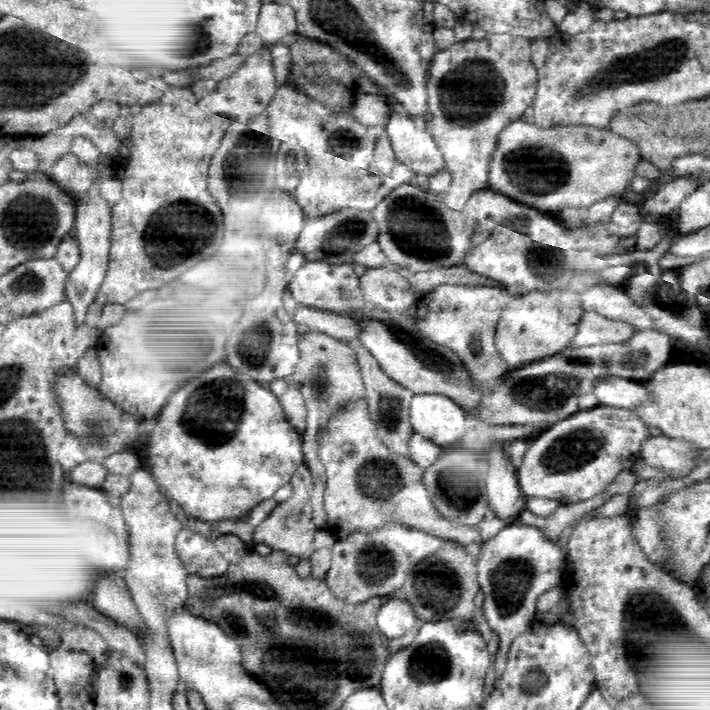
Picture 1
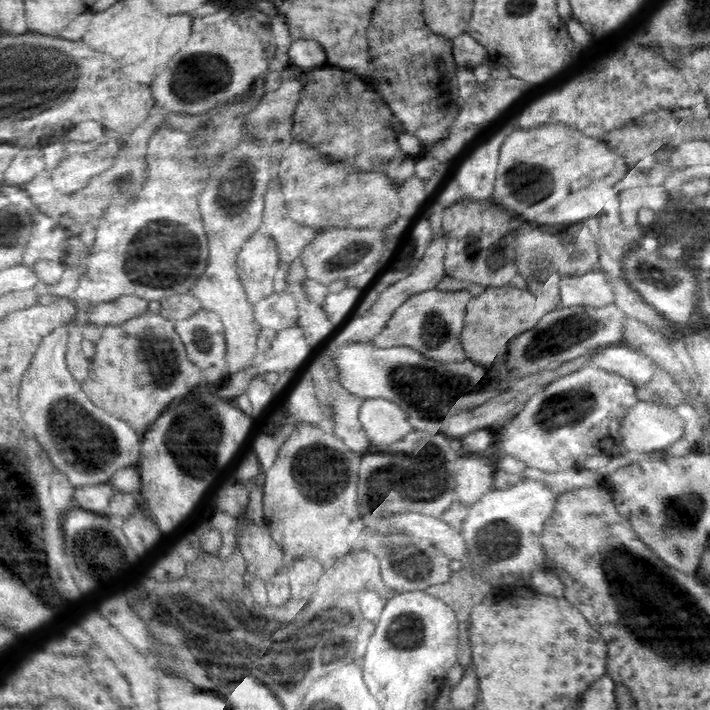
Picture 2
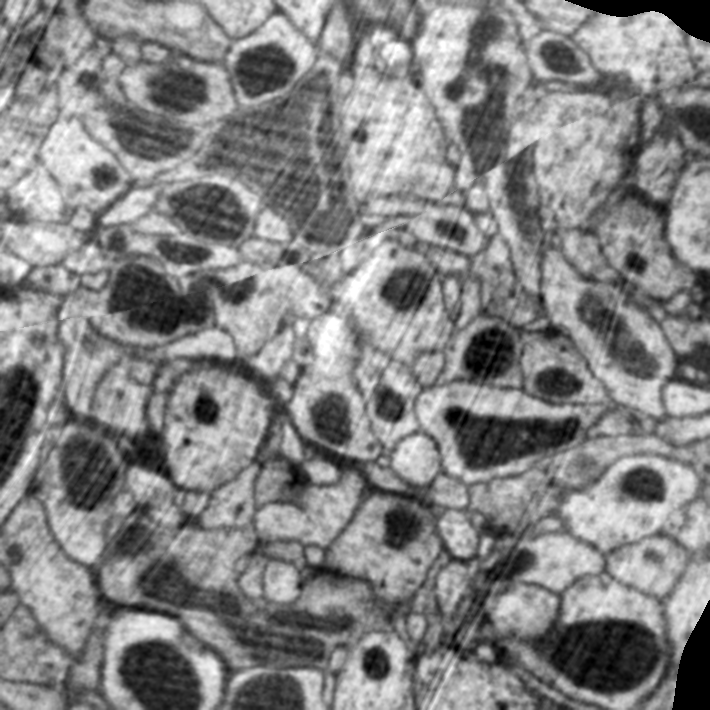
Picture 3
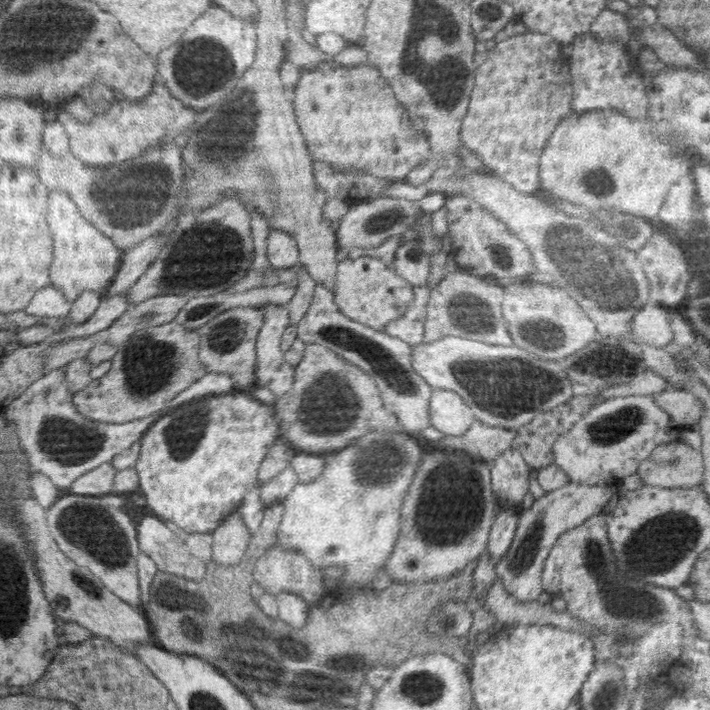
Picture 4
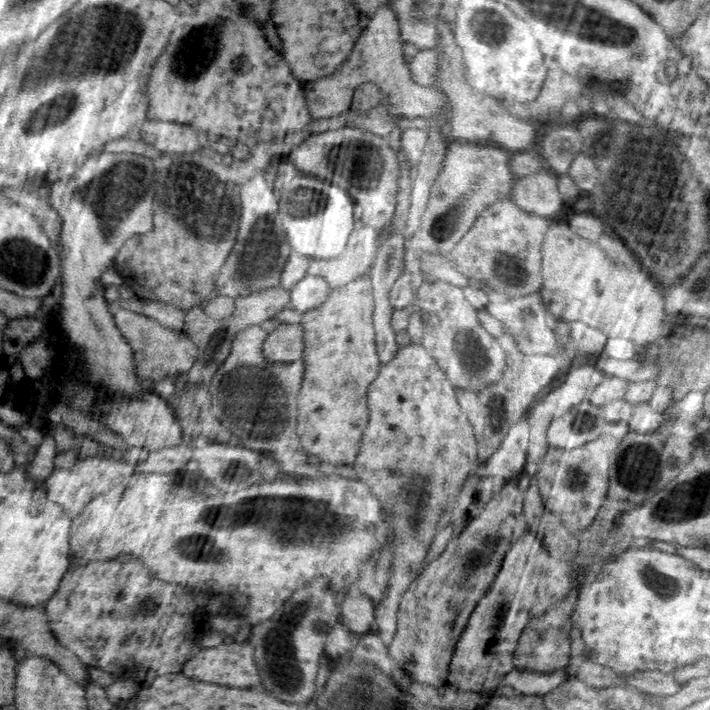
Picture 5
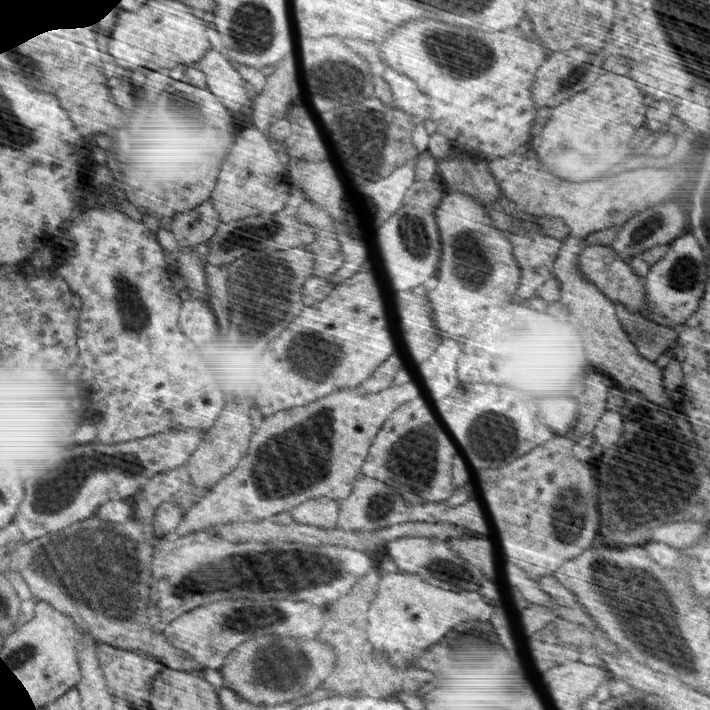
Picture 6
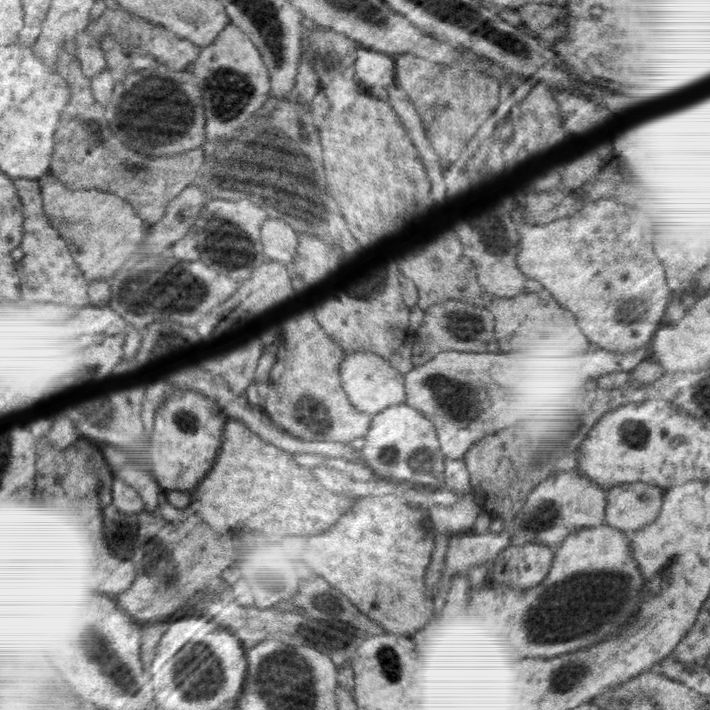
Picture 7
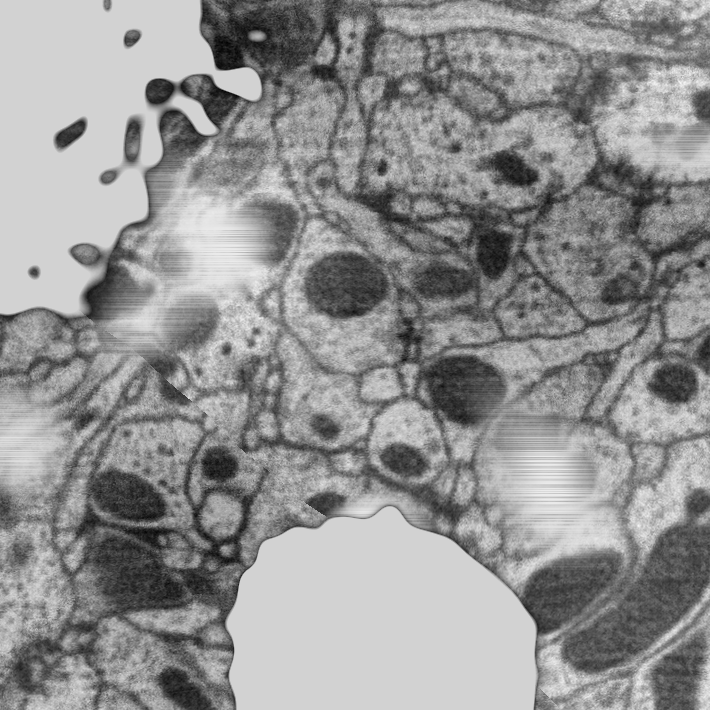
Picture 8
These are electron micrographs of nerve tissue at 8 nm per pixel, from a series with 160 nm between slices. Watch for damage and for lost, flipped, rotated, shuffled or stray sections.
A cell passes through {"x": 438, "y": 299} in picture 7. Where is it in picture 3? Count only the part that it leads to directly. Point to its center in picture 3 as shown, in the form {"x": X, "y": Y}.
{"x": 499, "y": 294}

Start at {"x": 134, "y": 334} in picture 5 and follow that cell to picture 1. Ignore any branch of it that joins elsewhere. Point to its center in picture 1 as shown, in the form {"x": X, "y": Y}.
{"x": 542, "y": 324}

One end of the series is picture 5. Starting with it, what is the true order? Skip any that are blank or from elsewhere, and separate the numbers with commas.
5, 6, 8, 7, 3, 4, 2, 1

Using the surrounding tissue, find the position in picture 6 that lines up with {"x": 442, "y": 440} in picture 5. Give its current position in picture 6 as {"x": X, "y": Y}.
{"x": 333, "y": 463}

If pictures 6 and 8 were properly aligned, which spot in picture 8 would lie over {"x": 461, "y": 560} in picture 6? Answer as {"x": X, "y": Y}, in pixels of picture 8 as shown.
{"x": 106, "y": 319}

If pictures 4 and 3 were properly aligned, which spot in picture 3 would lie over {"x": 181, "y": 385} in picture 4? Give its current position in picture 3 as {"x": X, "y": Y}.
{"x": 195, "y": 317}

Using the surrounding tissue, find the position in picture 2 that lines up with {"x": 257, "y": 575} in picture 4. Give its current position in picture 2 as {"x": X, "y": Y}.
{"x": 246, "y": 579}

